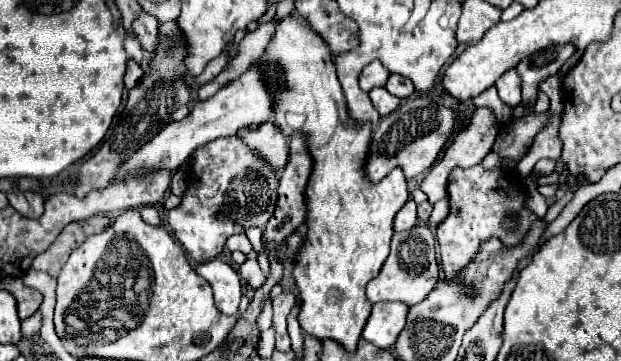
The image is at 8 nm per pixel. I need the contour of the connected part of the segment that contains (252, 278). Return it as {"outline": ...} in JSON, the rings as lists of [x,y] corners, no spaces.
{"outline":[[[248,257],[248,259],[240,265],[240,275],[242,275],[242,279],[244,279],[250,287],[254,287],[254,289],[262,287],[264,281],[266,281],[266,277],[264,277],[264,273],[262,273],[256,257]]]}

